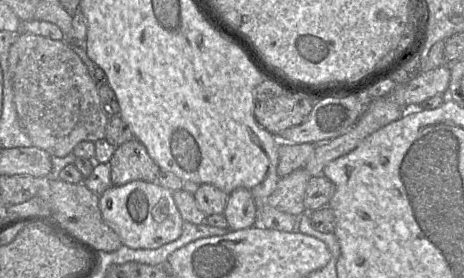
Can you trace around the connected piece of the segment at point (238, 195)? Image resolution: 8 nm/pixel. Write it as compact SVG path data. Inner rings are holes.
M237 188L228 195L224 209L231 231L250 228L256 225L257 208L251 192Z

